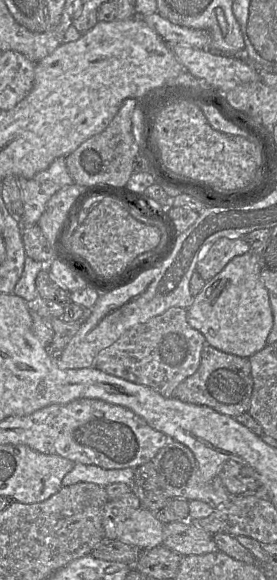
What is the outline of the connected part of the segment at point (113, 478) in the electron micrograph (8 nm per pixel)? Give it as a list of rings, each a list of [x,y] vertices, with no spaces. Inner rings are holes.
[[[75,463],[74,468],[65,475],[62,486],[70,486],[78,482],[88,482],[106,487],[113,483],[124,483],[136,489],[134,481],[135,468],[104,469],[96,465]]]

